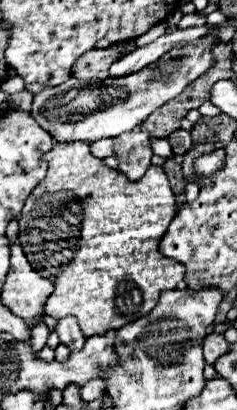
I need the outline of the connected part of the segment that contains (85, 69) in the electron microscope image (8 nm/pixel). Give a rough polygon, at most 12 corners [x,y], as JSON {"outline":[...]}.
{"outline":[[135,40],[85,52],[73,76],[91,80],[137,48]]}

